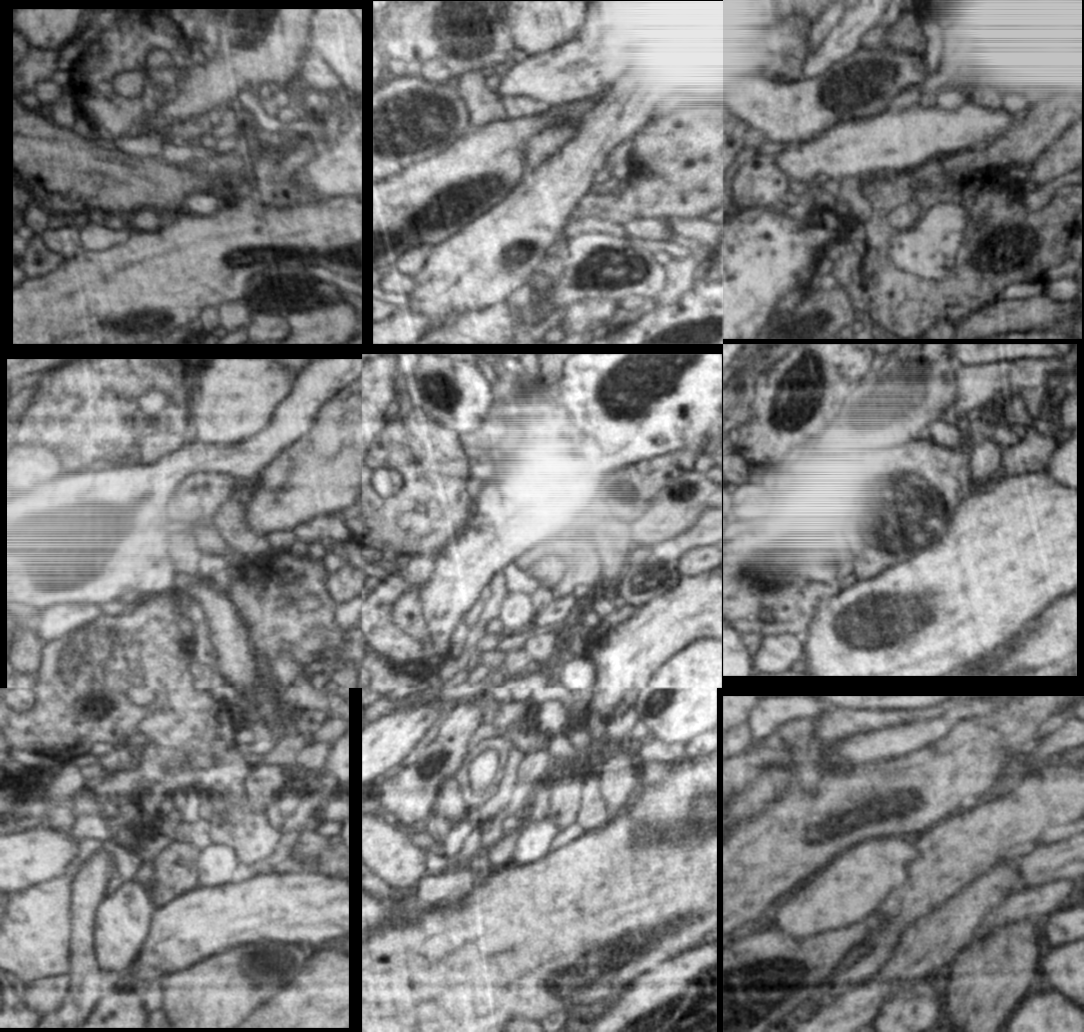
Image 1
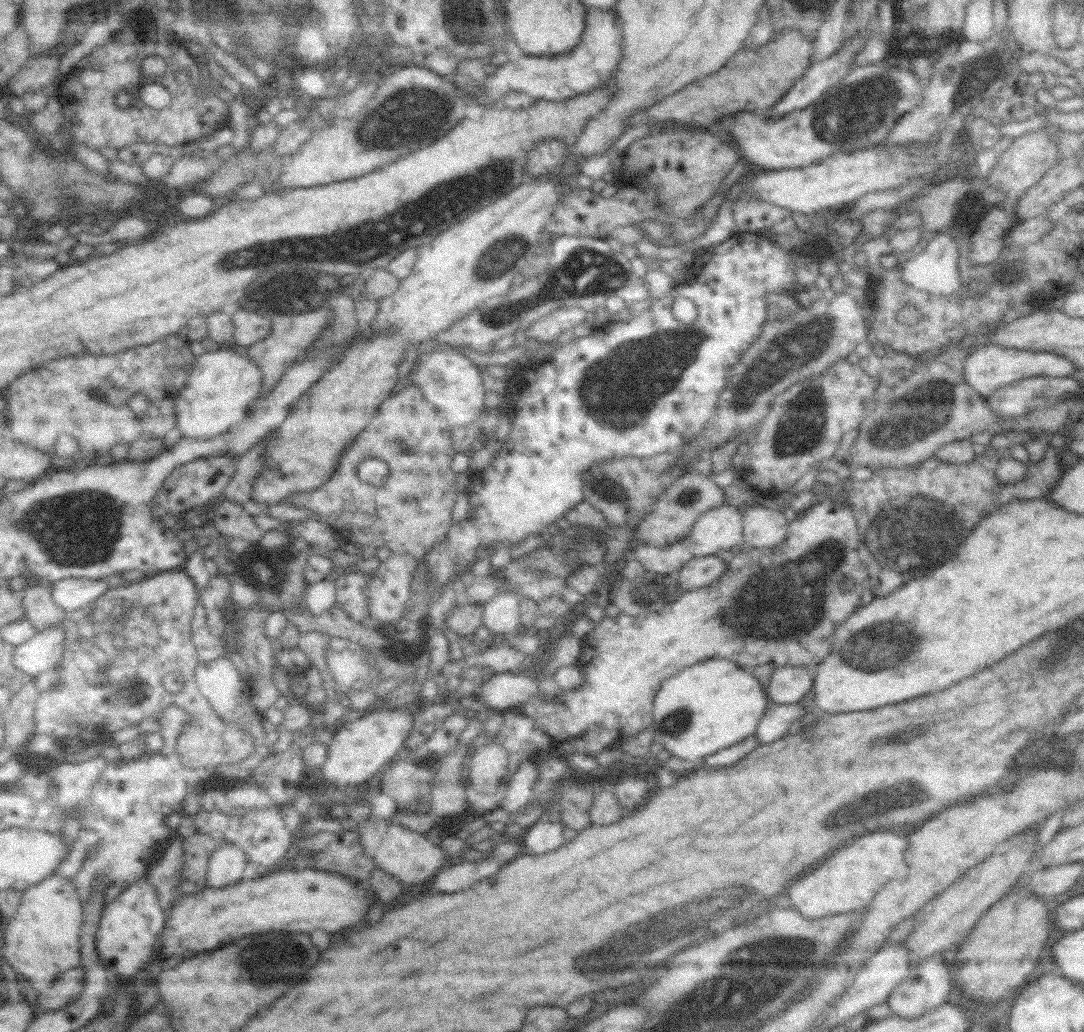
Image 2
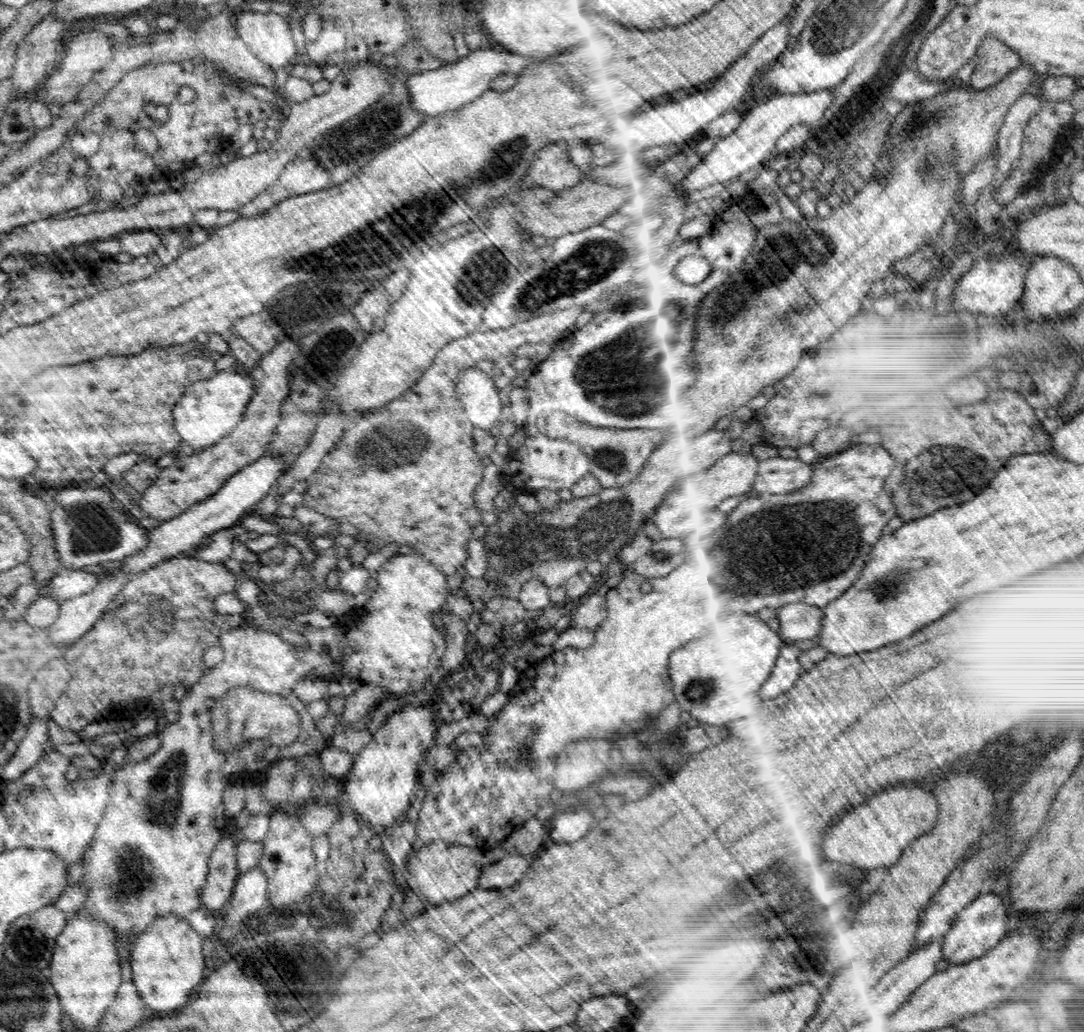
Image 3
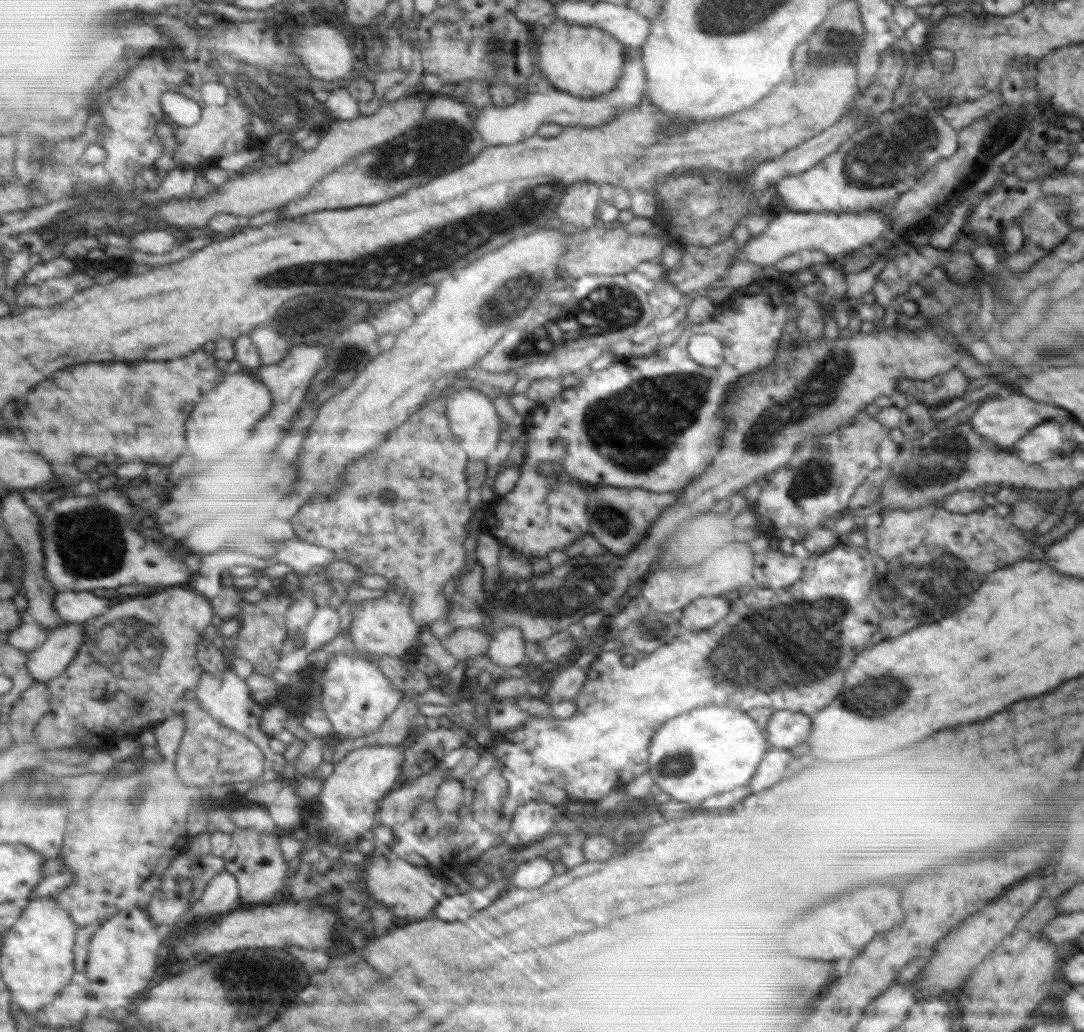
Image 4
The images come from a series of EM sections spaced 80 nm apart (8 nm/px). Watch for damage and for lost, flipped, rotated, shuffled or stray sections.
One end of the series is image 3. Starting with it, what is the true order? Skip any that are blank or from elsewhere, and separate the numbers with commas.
3, 4, 2, 1

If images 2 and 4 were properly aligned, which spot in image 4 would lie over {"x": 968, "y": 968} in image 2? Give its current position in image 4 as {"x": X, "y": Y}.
{"x": 962, "y": 1019}

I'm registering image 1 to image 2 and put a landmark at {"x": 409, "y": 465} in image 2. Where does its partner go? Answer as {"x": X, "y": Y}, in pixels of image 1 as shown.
{"x": 421, "y": 473}

